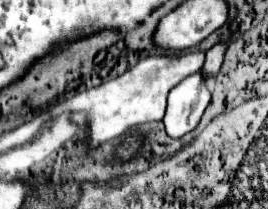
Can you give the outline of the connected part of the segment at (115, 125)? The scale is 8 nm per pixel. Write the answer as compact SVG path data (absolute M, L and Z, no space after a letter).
M195 50L195 52L179 52L179 54L155 54L155 56L145 56L141 58L131 70L127 70L123 76L109 80L97 88L83 90L75 96L71 96L67 102L55 106L51 112L45 112L35 118L35 132L43 120L49 116L59 116L63 112L81 112L87 116L87 126L89 126L89 138L87 144L89 148L97 148L101 142L111 140L125 132L127 128L141 124L141 122L151 122L151 120L163 120L165 106L167 106L167 94L189 74L201 70L205 62L205 52Z

